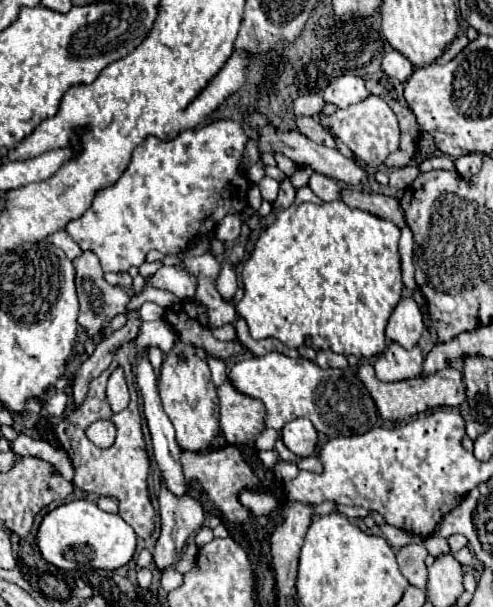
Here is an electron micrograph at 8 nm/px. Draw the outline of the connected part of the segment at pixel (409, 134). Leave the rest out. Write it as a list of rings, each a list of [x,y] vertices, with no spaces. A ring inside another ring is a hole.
[[[366,80],[366,88],[372,92],[372,94],[380,94],[388,106],[394,110],[394,114],[398,116],[398,122],[400,122],[400,148],[396,152],[392,152],[392,156],[388,156],[388,160],[384,162],[384,166],[388,168],[402,168],[402,166],[408,166],[416,154],[418,154],[418,142],[420,142],[420,130],[418,130],[418,124],[416,124],[416,116],[410,108],[402,106],[398,98],[394,98],[380,82],[376,80]]]

